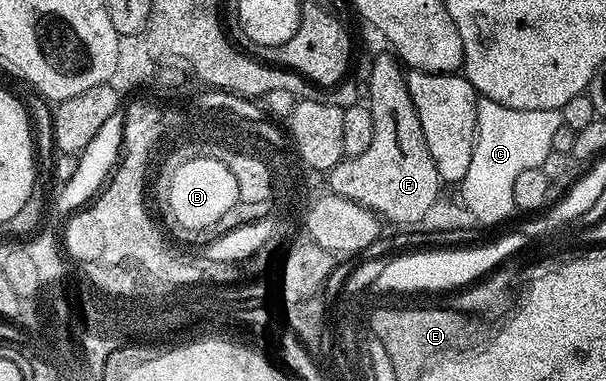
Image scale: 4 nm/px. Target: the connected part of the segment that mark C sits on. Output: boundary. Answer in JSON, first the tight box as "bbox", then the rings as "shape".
{"bbox":[460,99,562,226],"shape":[[[487,99],[478,102],[478,134],[472,147],[472,163],[460,182],[460,201],[479,226],[498,225],[516,213],[512,190],[516,179],[529,169],[541,169],[553,154],[552,139],[562,123],[557,109],[520,111]]]}

